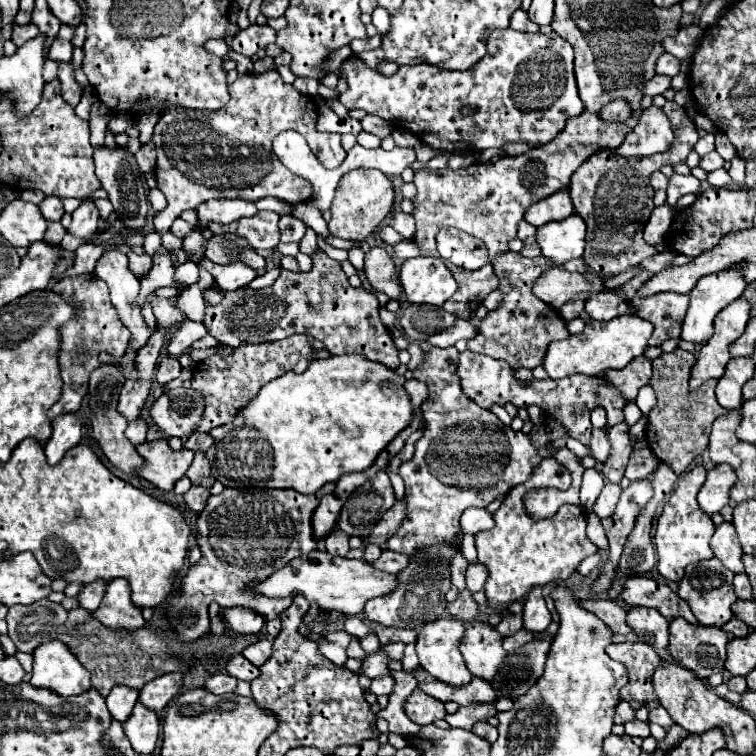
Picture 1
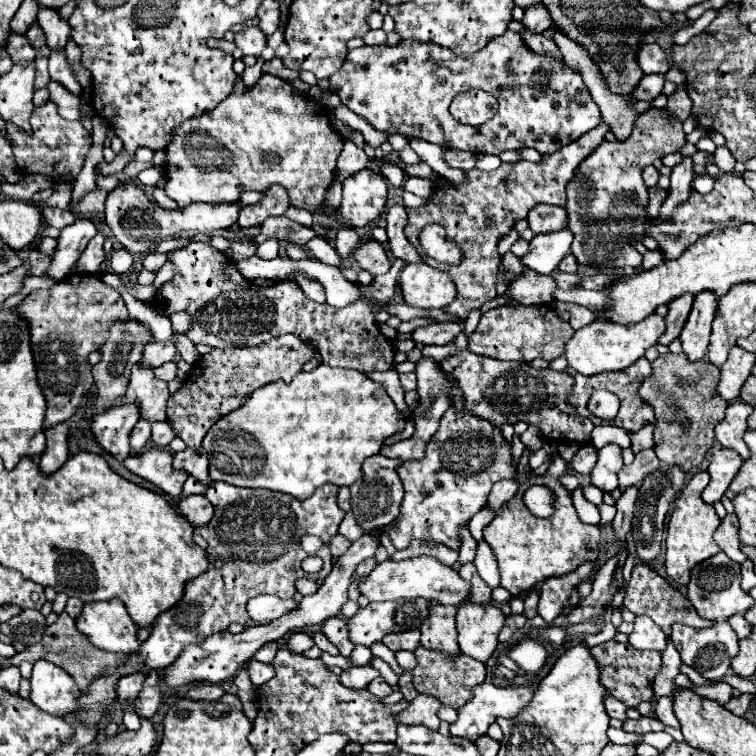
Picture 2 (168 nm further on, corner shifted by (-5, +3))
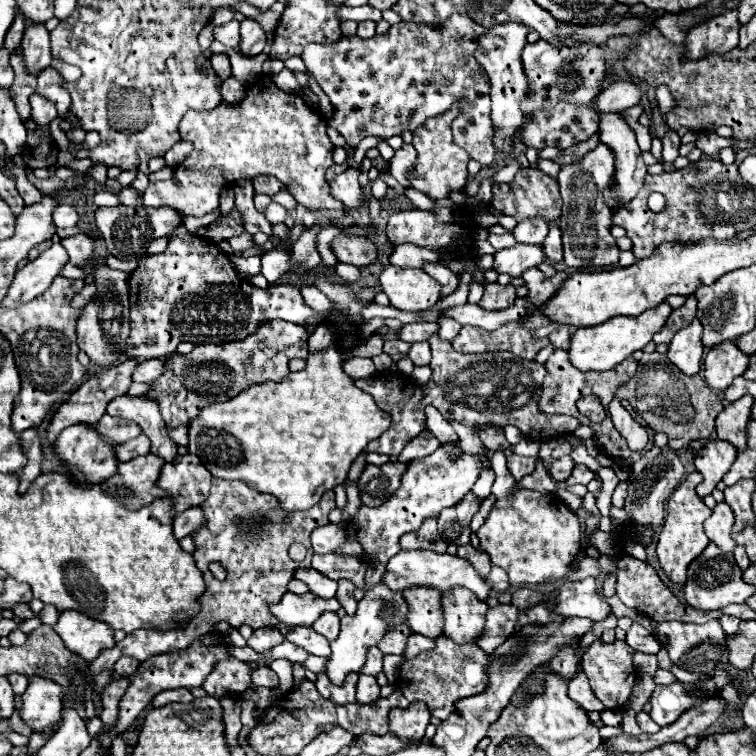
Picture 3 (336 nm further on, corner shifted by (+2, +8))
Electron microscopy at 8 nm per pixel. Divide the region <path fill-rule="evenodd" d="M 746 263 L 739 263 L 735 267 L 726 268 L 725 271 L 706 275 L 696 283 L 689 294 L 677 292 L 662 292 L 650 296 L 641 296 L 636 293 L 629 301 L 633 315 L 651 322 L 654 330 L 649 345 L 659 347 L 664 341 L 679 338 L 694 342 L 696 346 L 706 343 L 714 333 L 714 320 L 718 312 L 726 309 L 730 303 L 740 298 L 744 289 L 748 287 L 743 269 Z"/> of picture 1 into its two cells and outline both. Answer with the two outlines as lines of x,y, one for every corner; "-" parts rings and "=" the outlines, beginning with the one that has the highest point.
739,263
735,267
706,275
698,280
694,289
689,292
690,302
688,313
686,313
686,317
683,320
681,339
694,342
696,346
700,346
712,337
714,320
718,312
726,309
726,306
740,298
744,289
749,285
743,275
744,267
746,267
746,263
=
662,292
650,296
635,294
629,301
633,315
651,322
654,330
649,345
659,347
664,341
679,338
688,313
689,294

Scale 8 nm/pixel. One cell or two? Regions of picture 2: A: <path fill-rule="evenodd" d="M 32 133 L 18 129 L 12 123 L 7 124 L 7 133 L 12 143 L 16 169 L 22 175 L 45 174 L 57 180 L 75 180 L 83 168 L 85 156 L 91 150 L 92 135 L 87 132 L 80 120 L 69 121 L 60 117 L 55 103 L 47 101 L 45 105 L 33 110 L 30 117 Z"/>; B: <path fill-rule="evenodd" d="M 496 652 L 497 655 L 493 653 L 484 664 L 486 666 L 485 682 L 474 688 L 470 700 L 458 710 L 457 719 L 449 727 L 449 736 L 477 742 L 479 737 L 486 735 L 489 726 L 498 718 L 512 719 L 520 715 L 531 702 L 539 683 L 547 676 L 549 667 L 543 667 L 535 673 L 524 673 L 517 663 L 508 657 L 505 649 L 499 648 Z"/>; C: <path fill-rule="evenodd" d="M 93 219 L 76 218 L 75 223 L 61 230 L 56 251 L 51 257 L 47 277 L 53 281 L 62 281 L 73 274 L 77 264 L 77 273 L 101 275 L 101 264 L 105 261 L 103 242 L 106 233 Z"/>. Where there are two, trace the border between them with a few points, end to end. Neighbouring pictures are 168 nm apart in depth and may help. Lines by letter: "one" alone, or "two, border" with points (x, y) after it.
A: one
B: one
C: two, border (100, 228), (88, 241), (76, 262)

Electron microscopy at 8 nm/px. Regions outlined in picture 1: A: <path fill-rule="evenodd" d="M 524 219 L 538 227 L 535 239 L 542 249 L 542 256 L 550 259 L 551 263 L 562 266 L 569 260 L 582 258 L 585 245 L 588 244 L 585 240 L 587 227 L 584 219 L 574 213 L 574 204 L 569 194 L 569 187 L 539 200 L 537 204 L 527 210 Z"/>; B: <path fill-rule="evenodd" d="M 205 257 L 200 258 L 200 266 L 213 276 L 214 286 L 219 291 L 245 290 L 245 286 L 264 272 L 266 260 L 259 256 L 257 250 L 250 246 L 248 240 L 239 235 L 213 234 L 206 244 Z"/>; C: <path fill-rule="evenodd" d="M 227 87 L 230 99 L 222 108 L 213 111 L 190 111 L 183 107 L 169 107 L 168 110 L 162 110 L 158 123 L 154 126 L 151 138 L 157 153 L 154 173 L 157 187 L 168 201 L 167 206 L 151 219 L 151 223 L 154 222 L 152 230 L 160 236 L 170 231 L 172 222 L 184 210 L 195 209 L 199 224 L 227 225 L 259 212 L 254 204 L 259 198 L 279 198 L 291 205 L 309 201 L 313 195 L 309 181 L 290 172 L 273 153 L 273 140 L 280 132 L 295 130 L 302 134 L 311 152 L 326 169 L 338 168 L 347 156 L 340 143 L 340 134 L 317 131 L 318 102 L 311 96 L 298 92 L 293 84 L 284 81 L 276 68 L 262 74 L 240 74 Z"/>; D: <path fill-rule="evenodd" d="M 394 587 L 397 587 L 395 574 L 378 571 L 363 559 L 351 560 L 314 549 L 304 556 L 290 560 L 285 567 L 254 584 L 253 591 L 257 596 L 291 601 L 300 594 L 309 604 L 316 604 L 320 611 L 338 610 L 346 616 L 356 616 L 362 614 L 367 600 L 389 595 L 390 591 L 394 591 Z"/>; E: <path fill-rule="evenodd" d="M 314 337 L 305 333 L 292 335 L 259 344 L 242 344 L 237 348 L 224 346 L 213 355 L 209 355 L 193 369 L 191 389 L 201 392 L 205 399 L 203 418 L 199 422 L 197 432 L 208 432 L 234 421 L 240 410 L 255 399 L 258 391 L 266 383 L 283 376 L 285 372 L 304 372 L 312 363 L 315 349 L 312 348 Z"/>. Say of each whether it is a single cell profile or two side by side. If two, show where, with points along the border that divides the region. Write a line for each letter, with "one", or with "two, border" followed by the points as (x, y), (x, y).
A: two, border (573, 213), (562, 219), (550, 220), (538, 227)
B: two, border (205, 257), (222, 265), (240, 260), (255, 272)
C: two, border (253, 202), (239, 197), (220, 197), (206, 200), (194, 208)
D: one
E: one

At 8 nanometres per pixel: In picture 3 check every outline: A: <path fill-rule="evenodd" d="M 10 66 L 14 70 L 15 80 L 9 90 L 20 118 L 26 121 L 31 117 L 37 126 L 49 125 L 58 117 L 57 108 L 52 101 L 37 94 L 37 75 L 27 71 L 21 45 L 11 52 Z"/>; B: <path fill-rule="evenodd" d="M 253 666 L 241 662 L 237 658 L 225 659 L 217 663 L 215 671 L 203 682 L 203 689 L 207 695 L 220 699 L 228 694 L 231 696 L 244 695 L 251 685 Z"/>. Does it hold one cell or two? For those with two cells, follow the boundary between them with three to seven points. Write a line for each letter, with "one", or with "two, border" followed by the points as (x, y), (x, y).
A: two, border (36, 93), (34, 92), (28, 98), (31, 116)
B: one

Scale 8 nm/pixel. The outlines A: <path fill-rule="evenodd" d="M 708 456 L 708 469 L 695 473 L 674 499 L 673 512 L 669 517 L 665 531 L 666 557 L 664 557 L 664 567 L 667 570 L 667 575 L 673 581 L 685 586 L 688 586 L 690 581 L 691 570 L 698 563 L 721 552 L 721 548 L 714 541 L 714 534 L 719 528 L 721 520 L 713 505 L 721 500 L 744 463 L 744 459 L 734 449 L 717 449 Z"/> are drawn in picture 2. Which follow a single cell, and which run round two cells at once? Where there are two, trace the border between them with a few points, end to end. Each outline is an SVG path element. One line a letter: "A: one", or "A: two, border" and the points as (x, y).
A: two, border (707, 470), (709, 481), (701, 491), (701, 498), (712, 505)

